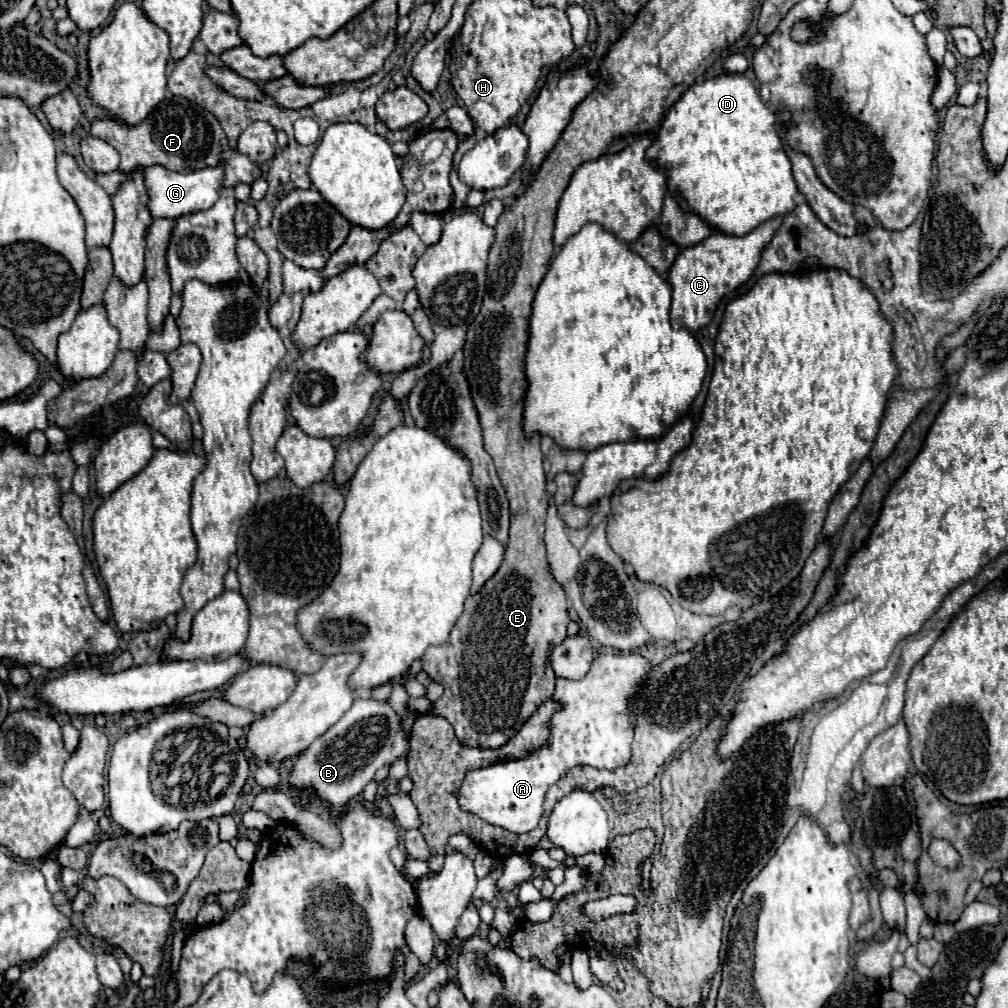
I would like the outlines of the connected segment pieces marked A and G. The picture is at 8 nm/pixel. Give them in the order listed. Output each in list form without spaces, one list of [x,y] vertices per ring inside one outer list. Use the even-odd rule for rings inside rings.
[[[637,652],[633,654],[601,654],[593,660],[591,670],[581,678],[581,680],[567,680],[567,678],[557,678],[557,688],[553,694],[553,700],[561,702],[563,708],[555,712],[551,718],[551,738],[549,746],[539,748],[533,752],[529,758],[523,760],[511,760],[511,762],[497,762],[493,766],[481,768],[467,772],[467,776],[461,782],[461,788],[457,790],[457,802],[459,808],[465,812],[477,812],[483,820],[489,822],[489,804],[495,804],[495,814],[511,814],[511,816],[521,816],[523,814],[523,824],[537,824],[539,818],[543,816],[543,798],[549,790],[551,784],[555,784],[569,768],[577,764],[589,764],[595,768],[607,768],[613,770],[617,766],[625,766],[631,756],[631,738],[633,738],[633,726],[629,718],[629,698],[635,696],[637,688],[641,686],[645,674],[649,672],[651,664],[639,656]]]
[[[223,164],[217,166],[207,166],[201,170],[191,170],[191,172],[171,172],[165,166],[149,166],[143,168],[145,176],[145,186],[149,188],[149,210],[153,218],[179,218],[185,214],[193,214],[205,208],[211,208],[219,192],[223,188]]]

